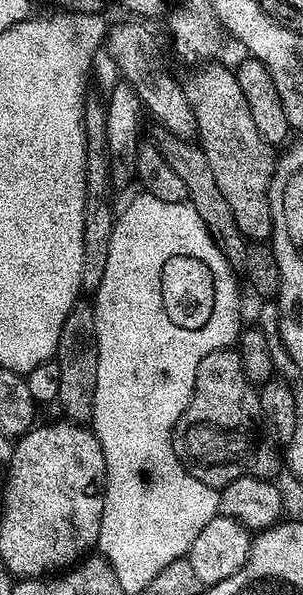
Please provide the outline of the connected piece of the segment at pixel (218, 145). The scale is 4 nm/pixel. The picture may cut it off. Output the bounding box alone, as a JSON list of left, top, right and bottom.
[187,68,277,243]

